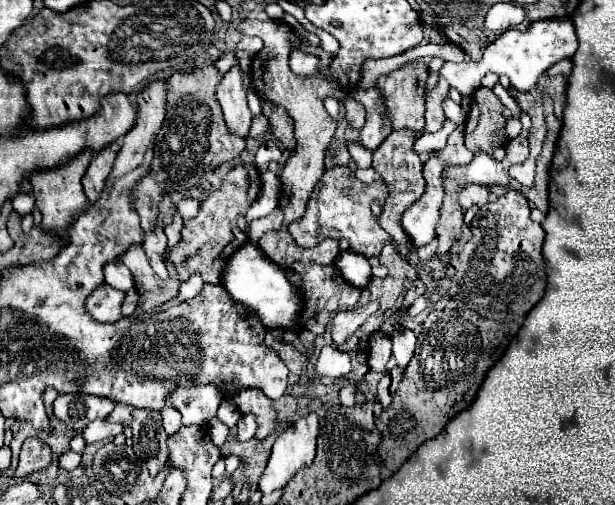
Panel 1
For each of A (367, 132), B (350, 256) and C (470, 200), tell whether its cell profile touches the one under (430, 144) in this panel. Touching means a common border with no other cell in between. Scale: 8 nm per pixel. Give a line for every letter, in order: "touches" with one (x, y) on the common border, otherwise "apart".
A: apart
B: apart
C: apart

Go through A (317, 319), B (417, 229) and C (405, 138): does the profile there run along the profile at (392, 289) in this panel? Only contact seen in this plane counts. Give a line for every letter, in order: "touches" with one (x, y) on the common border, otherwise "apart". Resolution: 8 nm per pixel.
A: touches (360, 296)
B: apart
C: touches (398, 251)

